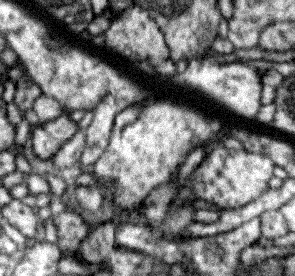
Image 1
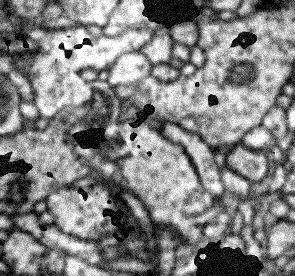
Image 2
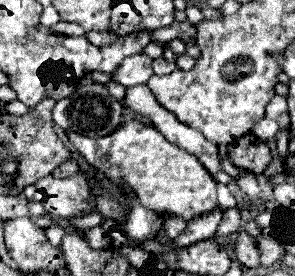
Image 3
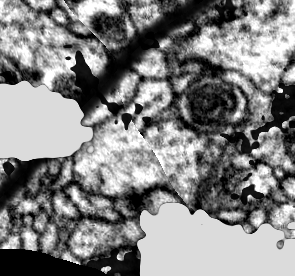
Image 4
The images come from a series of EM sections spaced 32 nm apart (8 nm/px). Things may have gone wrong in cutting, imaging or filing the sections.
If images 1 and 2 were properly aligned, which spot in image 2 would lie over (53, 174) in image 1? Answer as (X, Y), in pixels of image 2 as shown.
(249, 198)

